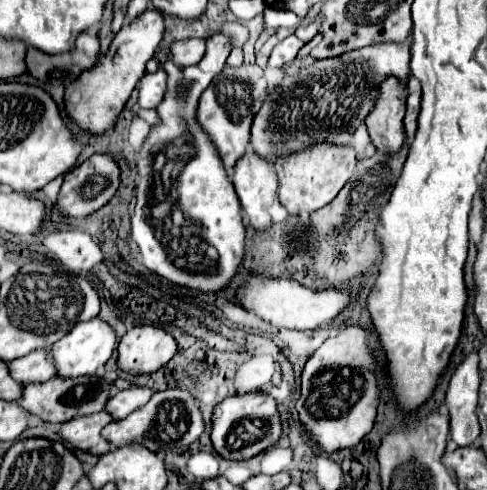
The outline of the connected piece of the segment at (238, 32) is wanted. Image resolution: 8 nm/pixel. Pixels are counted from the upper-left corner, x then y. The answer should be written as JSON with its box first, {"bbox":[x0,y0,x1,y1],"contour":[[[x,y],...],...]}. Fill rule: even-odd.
{"bbox":[222,23,248,47],"contour":[[[226,23],[222,33],[230,35],[234,39],[236,47],[242,47],[248,41],[248,29],[244,25],[240,25],[240,23]]]}

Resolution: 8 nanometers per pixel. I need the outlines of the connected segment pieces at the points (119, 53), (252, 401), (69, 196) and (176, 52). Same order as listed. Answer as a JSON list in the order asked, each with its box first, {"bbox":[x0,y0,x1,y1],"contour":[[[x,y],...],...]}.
[{"bbox":[66,7,164,133],"contour":[[[148,7],[132,23],[120,29],[108,53],[100,55],[92,69],[82,71],[82,75],[66,91],[66,95],[70,95],[66,103],[68,115],[80,125],[80,129],[86,129],[90,133],[104,133],[106,129],[114,127],[116,117],[120,115],[124,103],[128,101],[140,77],[146,73],[146,63],[152,59],[162,37],[164,37],[164,15],[158,9]]]},{"bbox":[212,393,282,459],"contour":[[[244,393],[226,397],[212,415],[212,445],[218,455],[226,459],[252,459],[262,451],[274,447],[282,435],[280,411],[272,395],[268,393]]]},{"bbox":[58,153,120,217],"contour":[[[96,153],[90,159],[86,159],[82,165],[72,169],[64,175],[64,185],[58,193],[58,207],[64,215],[70,217],[86,217],[94,211],[98,211],[102,205],[106,205],[120,185],[120,167],[116,159],[110,153]]]},{"bbox":[170,39,206,67],"contour":[[[184,39],[184,41],[174,41],[170,47],[174,63],[180,67],[196,65],[206,51],[206,41],[204,39]]]}]

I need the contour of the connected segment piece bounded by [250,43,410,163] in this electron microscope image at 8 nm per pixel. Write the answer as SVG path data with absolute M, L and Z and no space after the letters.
M406 43L364 47L362 51L350 51L334 59L306 63L300 73L288 75L276 89L268 89L268 97L252 123L250 143L254 151L274 163L278 157L300 151L310 143L348 143L352 131L374 105L378 85L390 75L404 83L408 81L410 47Z

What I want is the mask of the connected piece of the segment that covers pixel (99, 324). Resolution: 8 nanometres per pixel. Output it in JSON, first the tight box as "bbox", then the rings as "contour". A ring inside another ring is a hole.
{"bbox":[52,317,116,377],"contour":[[[92,317],[90,321],[80,321],[68,335],[64,335],[52,347],[52,355],[58,367],[58,375],[62,377],[80,377],[94,375],[98,367],[102,367],[116,349],[116,331],[100,317]]]}

